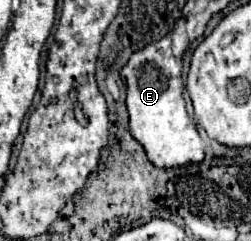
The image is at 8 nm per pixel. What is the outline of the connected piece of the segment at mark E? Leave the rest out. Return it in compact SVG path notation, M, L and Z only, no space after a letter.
M171 35L133 53L121 71L127 81L127 111L131 117L131 133L143 145L149 161L161 169L201 163L205 157L197 127L185 111L181 71L183 61L173 55Z

